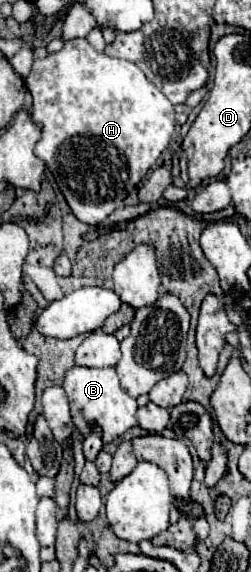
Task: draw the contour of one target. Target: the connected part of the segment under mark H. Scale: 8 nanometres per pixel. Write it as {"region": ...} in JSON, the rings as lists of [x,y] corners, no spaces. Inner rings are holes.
{"region":[[[72,39],[60,51],[36,59],[26,77],[26,87],[34,97],[32,119],[42,125],[42,137],[34,149],[36,155],[44,159],[54,173],[72,213],[82,223],[100,225],[114,209],[124,205],[128,193],[146,177],[148,169],[168,147],[176,127],[172,103],[152,87],[136,63],[108,57],[96,51],[86,39]]]}

